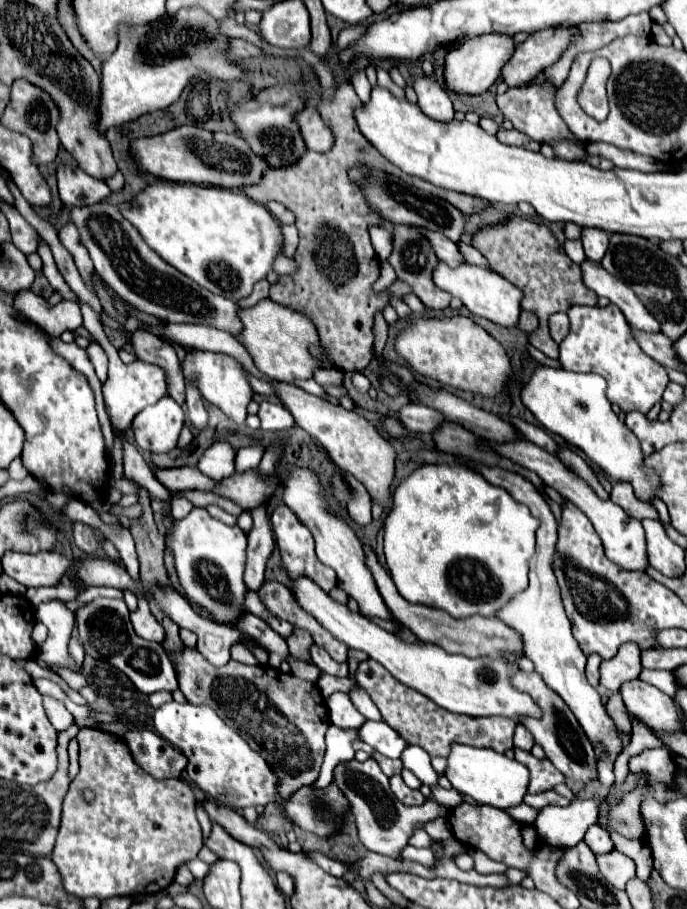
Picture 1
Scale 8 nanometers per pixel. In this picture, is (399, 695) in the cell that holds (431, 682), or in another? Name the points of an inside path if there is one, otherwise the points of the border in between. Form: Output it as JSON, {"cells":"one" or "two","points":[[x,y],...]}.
{"cells":"two","points":[[394,677],[400,683],[404,683],[405,686],[411,687],[413,690],[425,695],[425,698],[430,698],[434,703]]}

